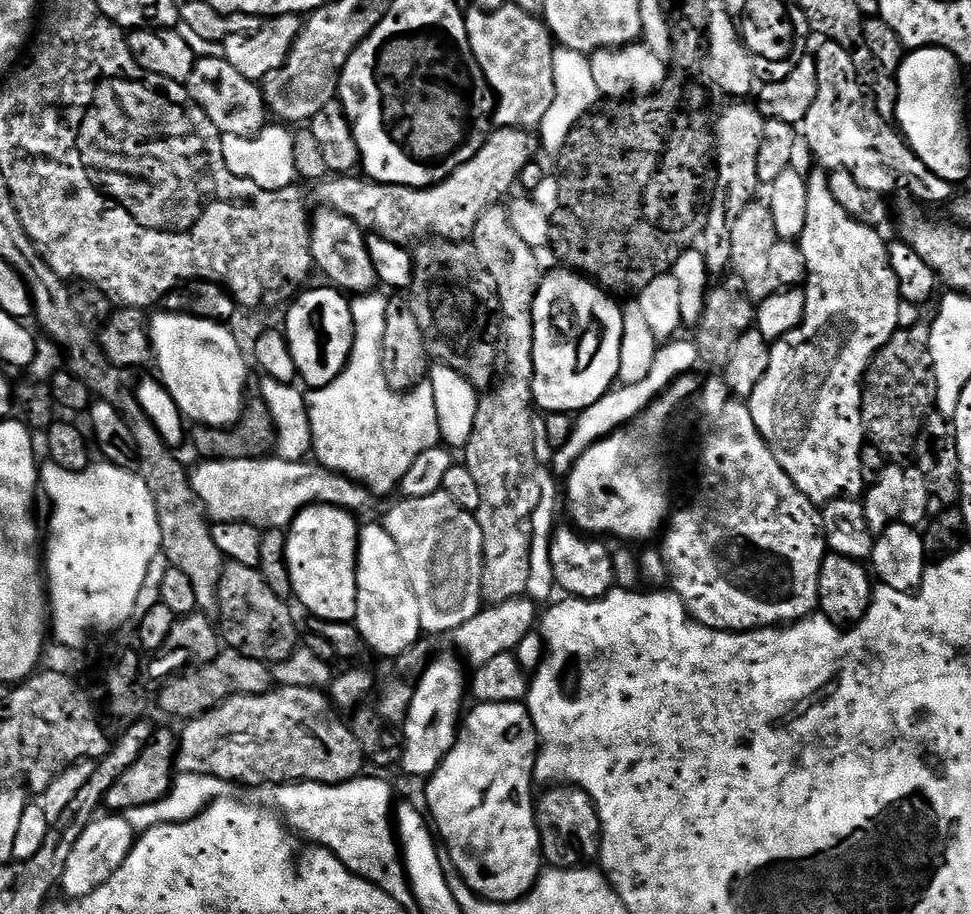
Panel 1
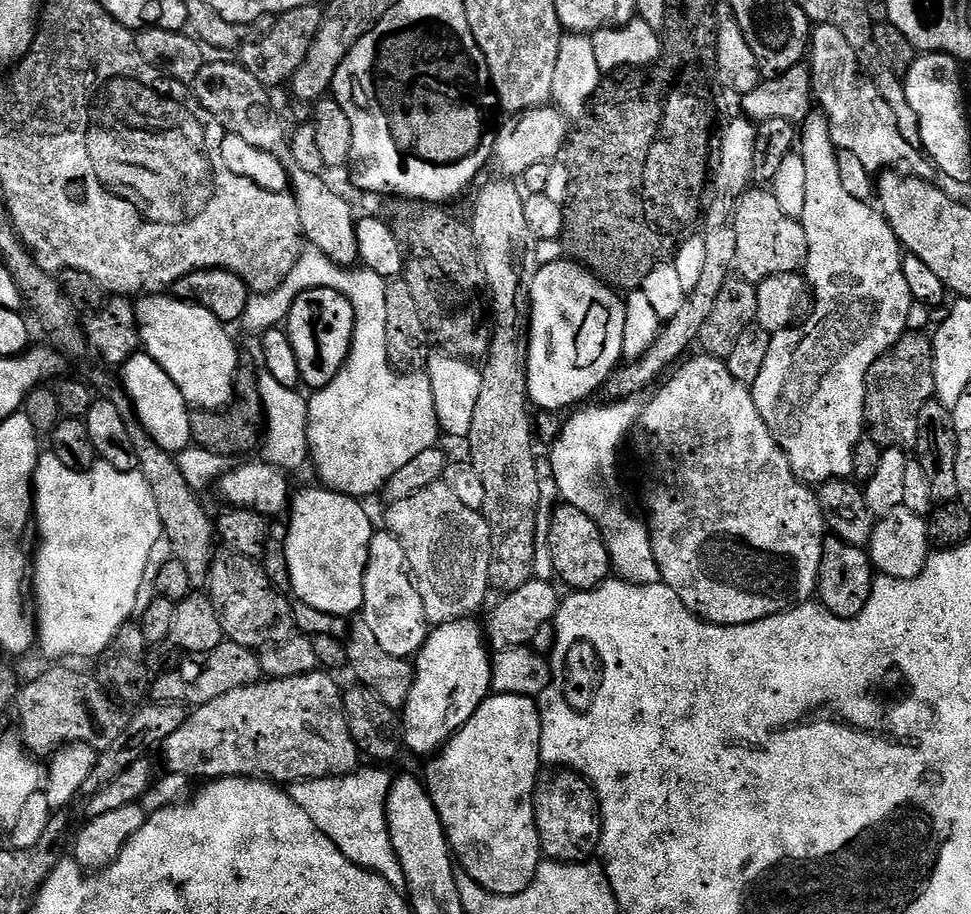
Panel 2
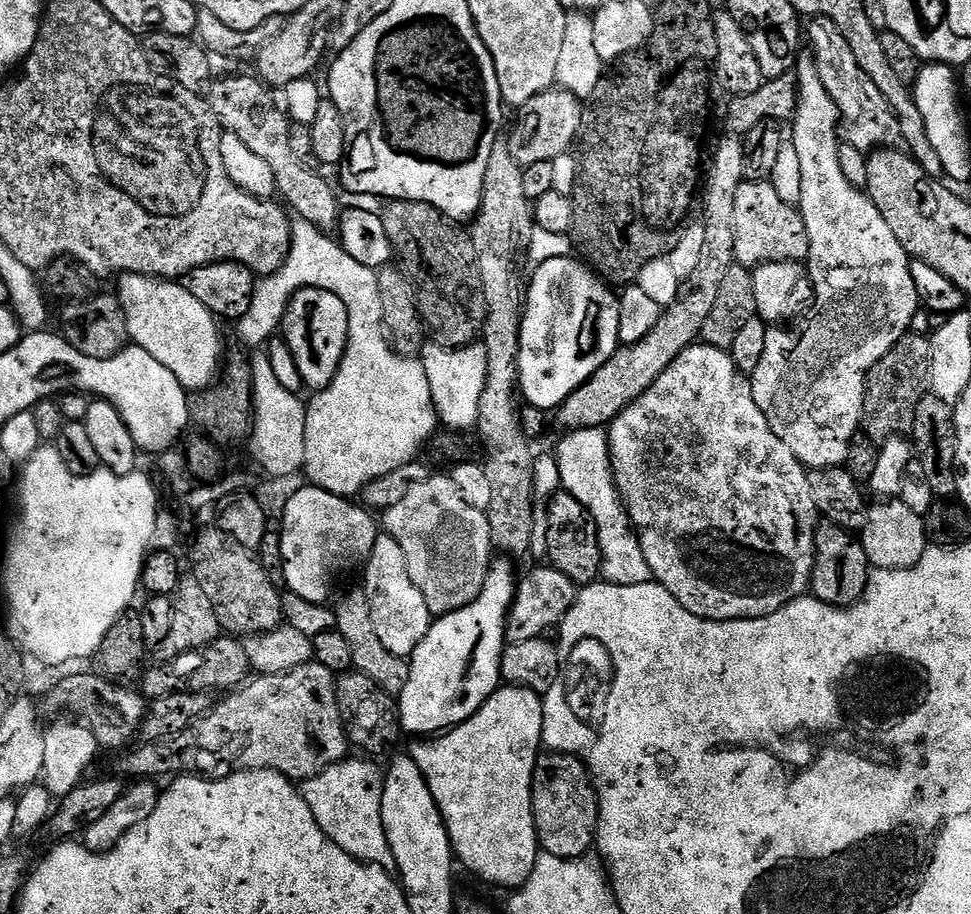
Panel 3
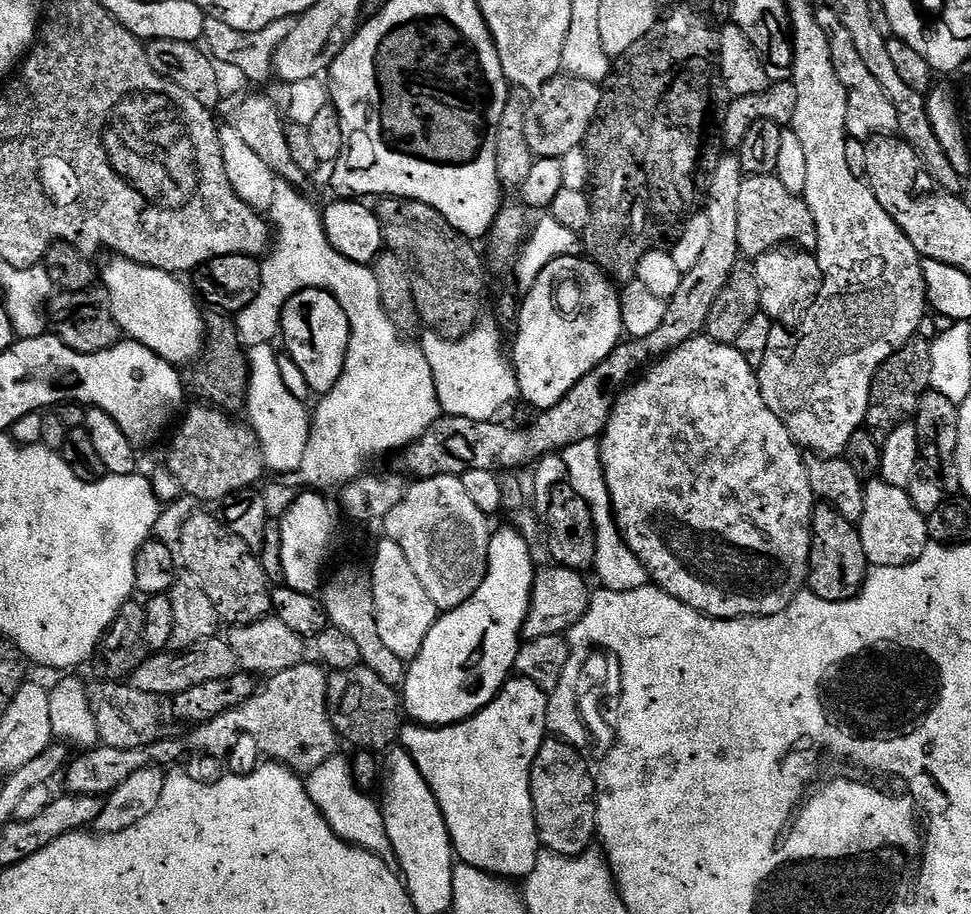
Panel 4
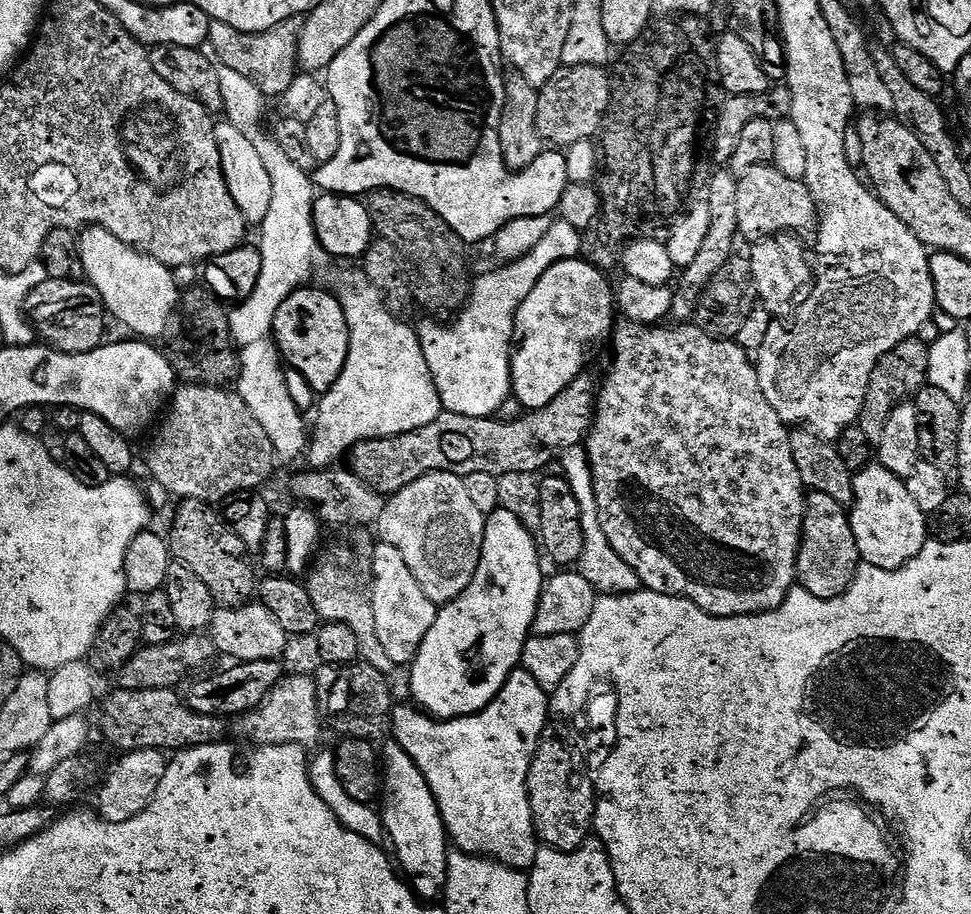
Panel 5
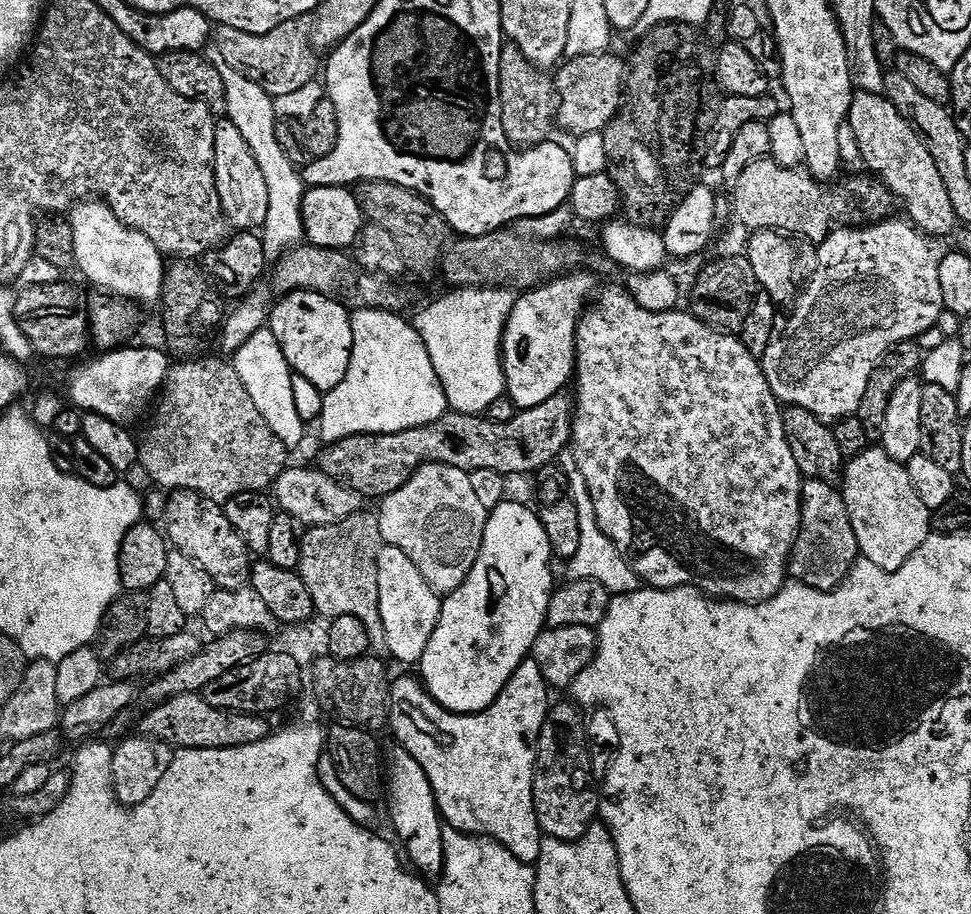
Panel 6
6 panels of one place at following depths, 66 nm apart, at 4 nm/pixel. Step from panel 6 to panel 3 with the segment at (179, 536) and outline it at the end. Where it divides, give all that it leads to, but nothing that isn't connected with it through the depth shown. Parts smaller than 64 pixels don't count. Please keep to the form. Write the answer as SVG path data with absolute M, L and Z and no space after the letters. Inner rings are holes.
M209 526L197 534L192 544L192 568L202 590L206 590L206 598L215 606L225 633L247 638L274 631L284 624L281 589L272 585L257 553L246 550L246 546L238 546L222 529Z

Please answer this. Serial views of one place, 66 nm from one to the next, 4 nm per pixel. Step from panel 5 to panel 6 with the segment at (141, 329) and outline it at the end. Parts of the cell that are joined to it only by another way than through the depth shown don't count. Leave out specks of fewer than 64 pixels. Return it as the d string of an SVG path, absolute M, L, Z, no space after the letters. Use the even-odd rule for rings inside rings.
M80 202L75 207L71 209L70 223L74 230L74 254L78 272L109 297L135 302L137 305L159 305L166 267L161 252L141 232L127 228L107 204Z

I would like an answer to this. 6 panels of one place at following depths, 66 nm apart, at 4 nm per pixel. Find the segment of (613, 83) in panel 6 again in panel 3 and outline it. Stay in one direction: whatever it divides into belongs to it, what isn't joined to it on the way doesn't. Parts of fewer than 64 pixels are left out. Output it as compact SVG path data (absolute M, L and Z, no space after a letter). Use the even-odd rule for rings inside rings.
M559 86L538 94L519 109L516 129L508 140L510 154L514 154L521 166L546 164L558 158L577 143L580 127L584 125L585 111L581 97L575 96L573 92L565 92Z

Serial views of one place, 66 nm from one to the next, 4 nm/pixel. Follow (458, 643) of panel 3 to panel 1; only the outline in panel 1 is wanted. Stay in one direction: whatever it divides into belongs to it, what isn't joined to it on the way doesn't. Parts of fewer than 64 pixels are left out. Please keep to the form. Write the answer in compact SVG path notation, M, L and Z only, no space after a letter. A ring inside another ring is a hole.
M437 655L429 660L428 667L420 673L412 689L410 710L402 725L404 742L402 769L404 768L408 776L421 778L432 776L434 770L438 770L438 766L446 758L446 754L450 754L456 741L462 723L462 713L465 711L464 696L466 700L470 680L467 675L464 677L465 665L461 657L451 655Z

